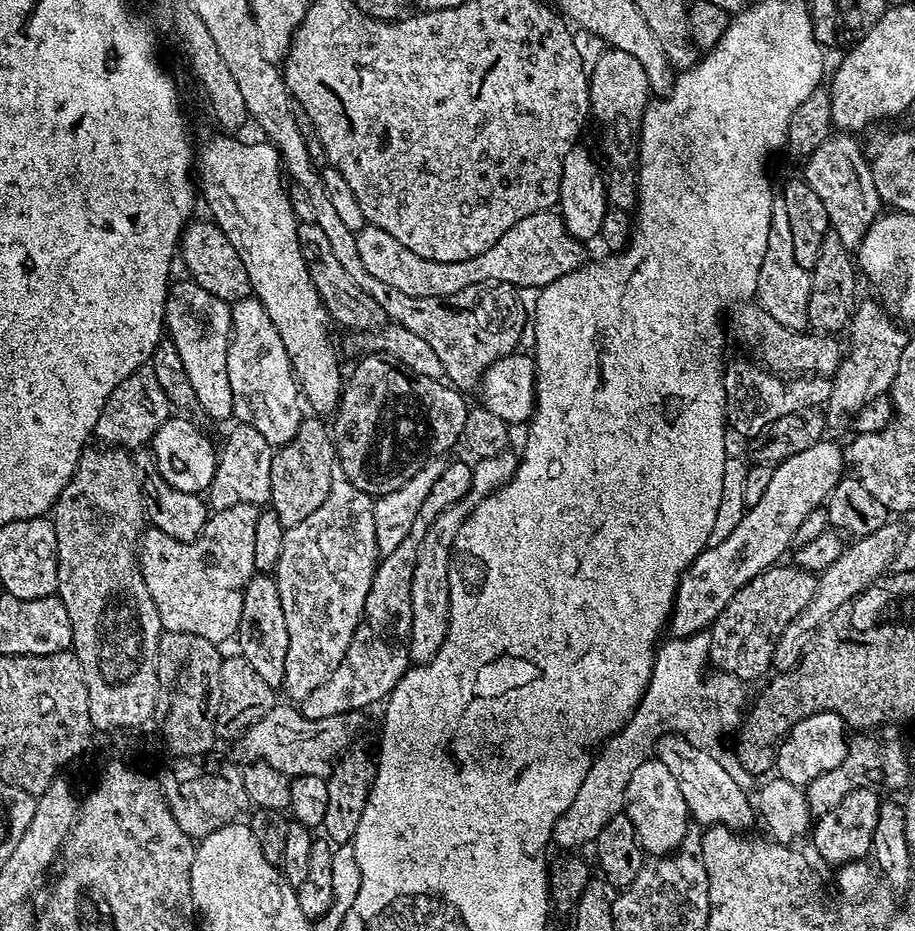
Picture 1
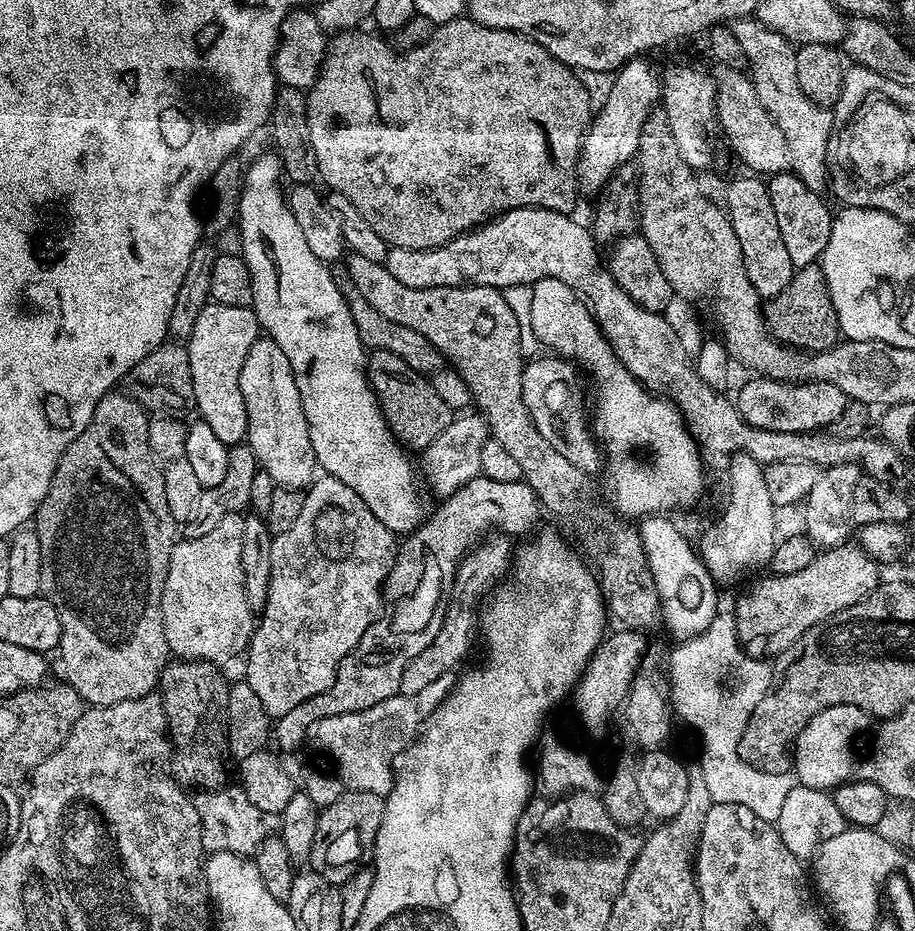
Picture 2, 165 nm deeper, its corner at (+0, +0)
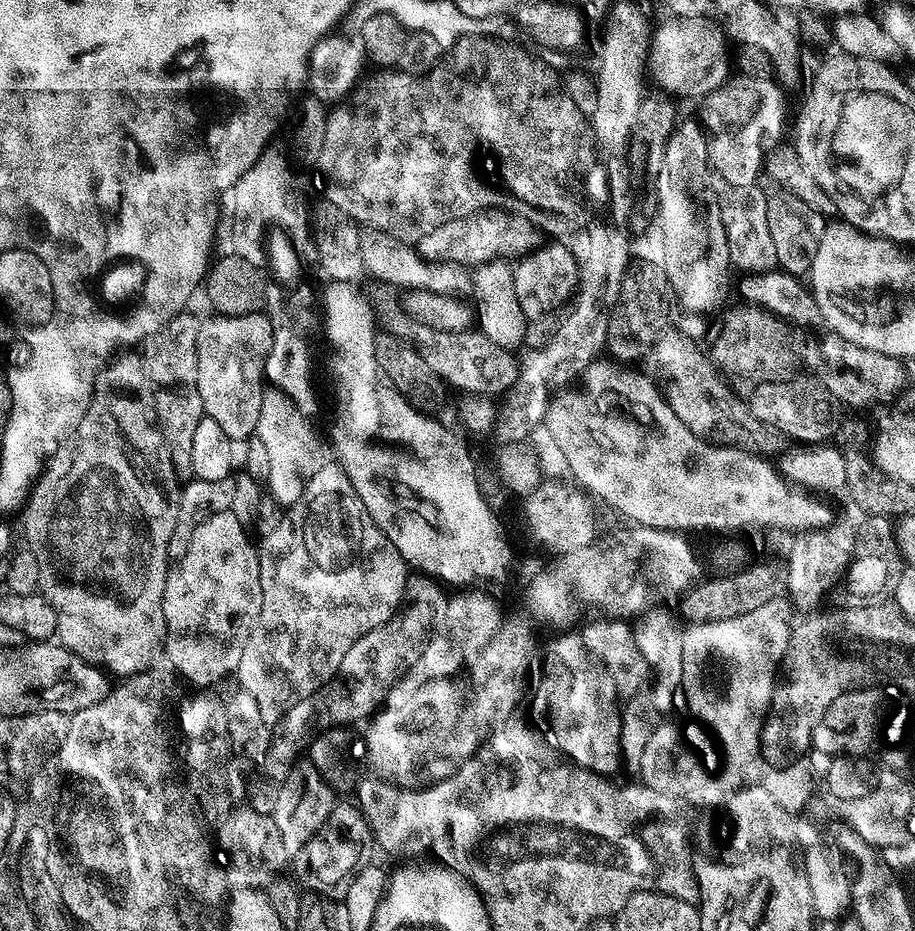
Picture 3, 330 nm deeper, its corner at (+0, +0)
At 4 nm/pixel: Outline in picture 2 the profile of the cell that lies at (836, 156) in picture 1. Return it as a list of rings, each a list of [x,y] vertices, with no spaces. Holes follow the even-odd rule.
[[[755,18],[733,20],[730,27],[732,33],[738,38],[738,46],[742,46],[742,50],[746,54],[752,85],[754,90],[758,90],[758,98],[766,106],[766,114],[770,114],[770,118],[774,118],[774,122],[778,122],[778,130],[782,130],[782,135],[786,138],[786,146],[790,146],[791,171],[795,172],[798,178],[802,178],[802,182],[806,182],[806,186],[810,186],[815,192],[823,193],[825,191],[824,183],[828,180],[830,145],[834,140],[834,124],[832,128],[832,116],[830,114],[832,112],[812,102],[798,86],[797,71],[795,69],[797,49],[786,38],[782,38],[782,34],[770,30]]]

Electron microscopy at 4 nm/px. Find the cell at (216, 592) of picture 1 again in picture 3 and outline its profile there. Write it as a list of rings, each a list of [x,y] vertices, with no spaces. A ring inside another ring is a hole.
[[[230,510],[227,512],[219,512],[218,514],[208,518],[206,522],[197,526],[197,528],[191,529],[189,536],[192,537],[189,538],[188,545],[186,545],[184,548],[184,557],[182,557],[181,560],[177,562],[177,564],[175,561],[175,563],[173,563],[168,570],[168,577],[166,578],[166,586],[164,587],[164,593],[162,594],[162,614],[164,615],[164,634],[165,634],[163,651],[166,653],[166,656],[168,652],[168,660],[170,663],[173,664],[174,667],[176,667],[177,674],[180,676],[185,676],[185,678],[188,679],[190,683],[197,684],[194,686],[200,690],[207,689],[209,686],[214,686],[210,684],[218,683],[219,680],[223,678],[223,676],[231,677],[233,673],[235,673],[236,667],[238,666],[238,662],[242,658],[242,650],[246,650],[246,642],[250,638],[250,634],[252,633],[252,631],[254,630],[254,626],[258,622],[258,614],[262,610],[262,582],[260,581],[260,557],[258,555],[258,550],[257,547],[254,545],[254,542],[252,544],[251,540],[248,538],[248,532],[249,529],[246,527],[246,525],[243,524],[242,522],[238,522],[238,518],[234,518],[234,514]]]

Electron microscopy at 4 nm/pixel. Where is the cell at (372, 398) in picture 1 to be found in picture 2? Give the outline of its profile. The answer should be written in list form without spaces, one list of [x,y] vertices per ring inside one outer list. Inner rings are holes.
[[[372,350],[367,353],[368,381],[372,383],[372,391],[380,401],[380,408],[386,418],[388,428],[397,440],[409,451],[422,452],[454,419],[454,413],[442,398],[438,398],[438,390],[431,379],[423,372],[415,372],[398,354],[390,354],[390,350]]]

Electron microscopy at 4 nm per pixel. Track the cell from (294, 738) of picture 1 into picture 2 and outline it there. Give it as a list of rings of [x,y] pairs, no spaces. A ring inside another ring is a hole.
[[[444,675],[434,678],[430,686],[422,686],[418,694],[399,691],[396,695],[386,698],[386,702],[378,702],[378,706],[322,718],[322,722],[312,727],[310,744],[333,764],[329,765],[344,783],[347,791],[369,792],[385,797],[392,788],[393,768],[398,754],[402,754],[405,748],[411,746],[425,720],[430,718],[430,714],[434,714],[436,707],[452,691],[453,683],[451,675]]]

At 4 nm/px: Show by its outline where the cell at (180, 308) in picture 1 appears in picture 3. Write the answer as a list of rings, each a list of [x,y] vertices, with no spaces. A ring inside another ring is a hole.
[[[263,311],[241,316],[221,316],[201,319],[198,330],[198,378],[196,379],[195,395],[202,398],[204,415],[214,418],[218,427],[234,442],[244,442],[255,433],[261,413],[262,398],[266,389],[264,367],[272,344],[272,326]]]

